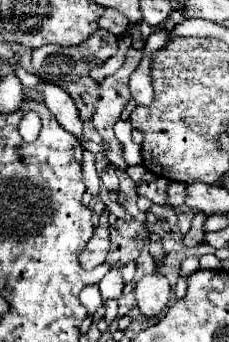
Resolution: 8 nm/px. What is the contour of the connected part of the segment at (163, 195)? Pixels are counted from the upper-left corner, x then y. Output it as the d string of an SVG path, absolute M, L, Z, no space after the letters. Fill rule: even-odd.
M157 178L155 182L141 182L137 186L137 194L149 198L151 202L161 206L167 206L167 190L169 187L169 180L165 178Z

